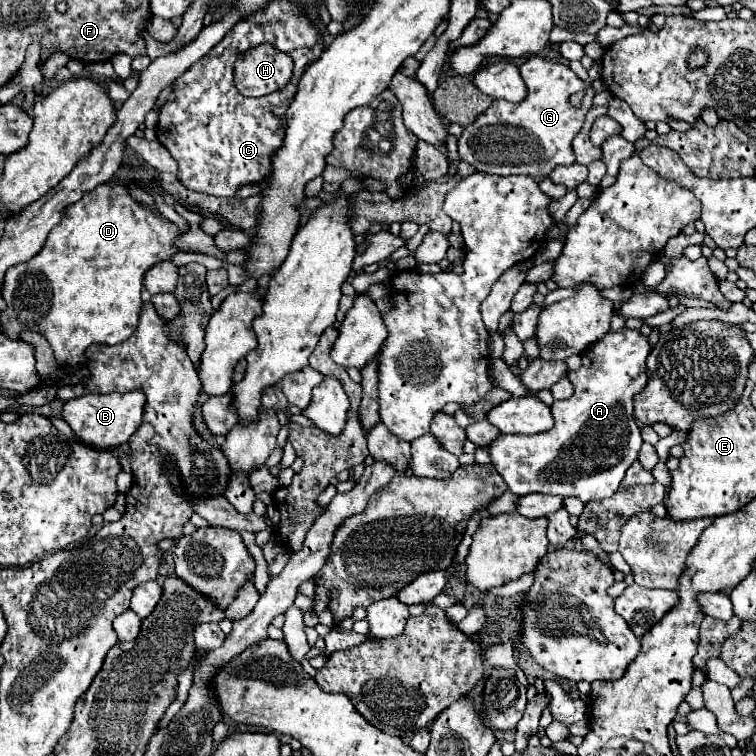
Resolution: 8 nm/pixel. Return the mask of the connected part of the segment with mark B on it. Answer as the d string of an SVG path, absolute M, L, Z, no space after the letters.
M131 391L131 393L109 393L109 395L83 395L73 401L65 401L61 409L63 421L69 423L75 437L89 445L101 449L113 449L129 441L129 437L137 431L137 427L143 421L143 405L145 395L143 391Z

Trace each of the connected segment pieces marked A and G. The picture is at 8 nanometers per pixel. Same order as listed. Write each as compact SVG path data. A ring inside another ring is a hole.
M621 329L617 333L609 333L597 343L593 343L587 351L581 353L583 365L579 371L567 373L567 379L573 383L575 393L567 401L555 401L551 405L551 413L555 419L553 429L537 435L499 435L489 447L489 457L493 469L503 477L509 489L523 497L529 493L549 493L561 497L579 497L583 503L593 499L611 497L631 463L637 459L641 449L641 433L637 423L633 421L633 395L643 391L647 385L647 355L649 343L639 331Z
M541 57L527 59L521 65L521 75L529 91L527 97L521 103L505 103L495 99L473 125L463 129L459 139L459 155L461 161L467 161L483 173L529 175L533 179L545 179L557 165L575 163L571 141L583 127L595 93L589 87L581 107L573 107L569 97L585 89L583 81L567 65Z

